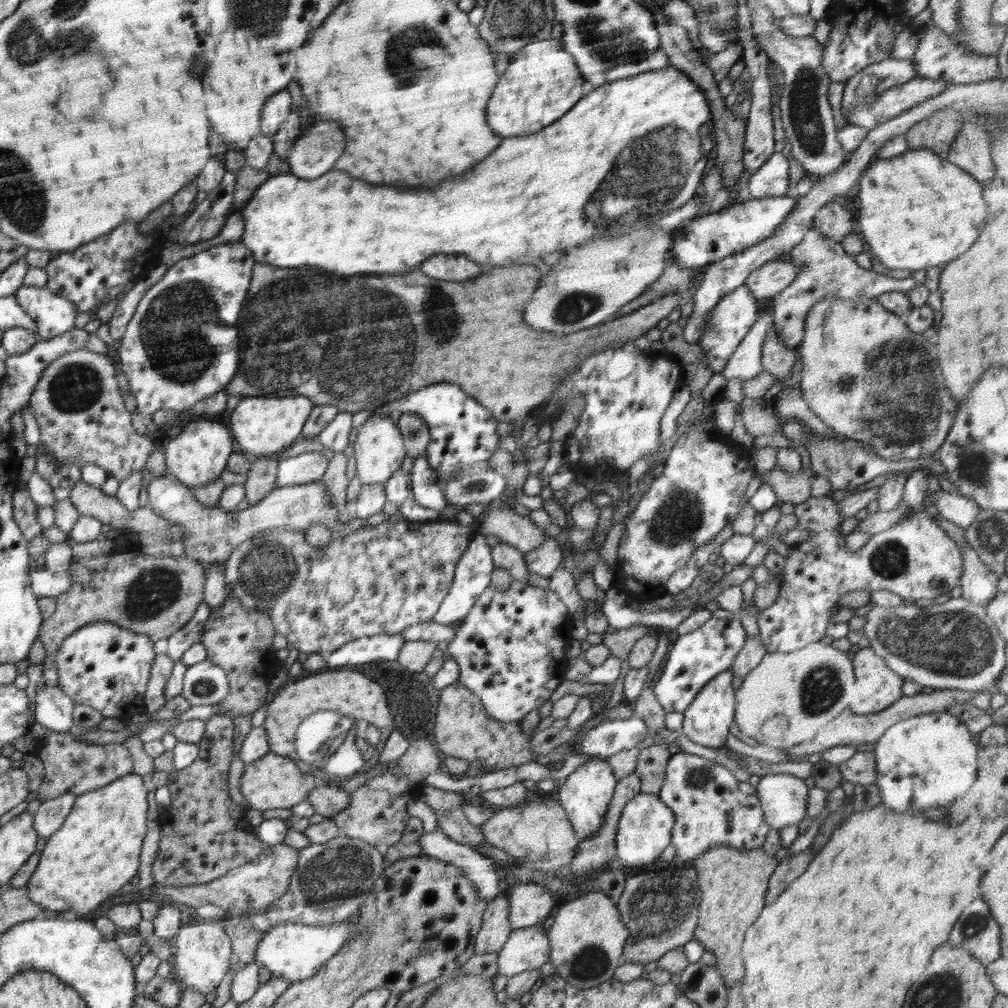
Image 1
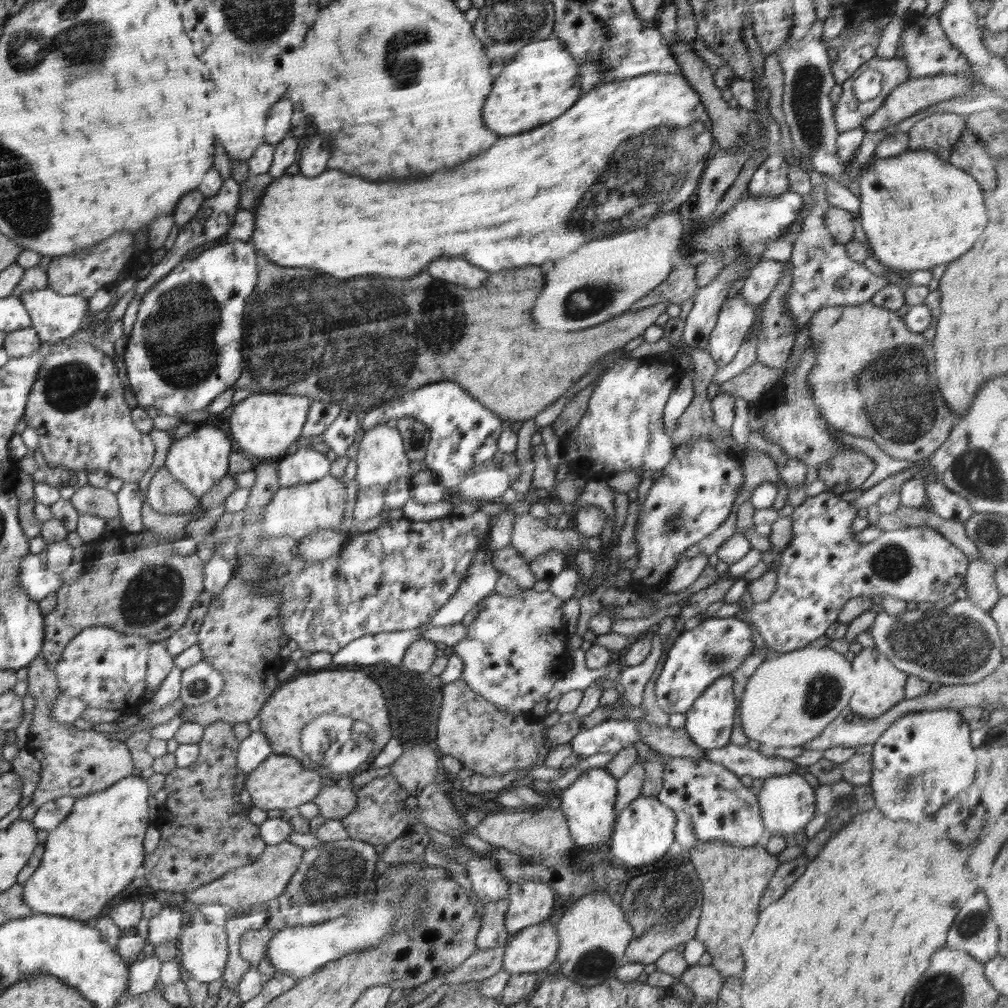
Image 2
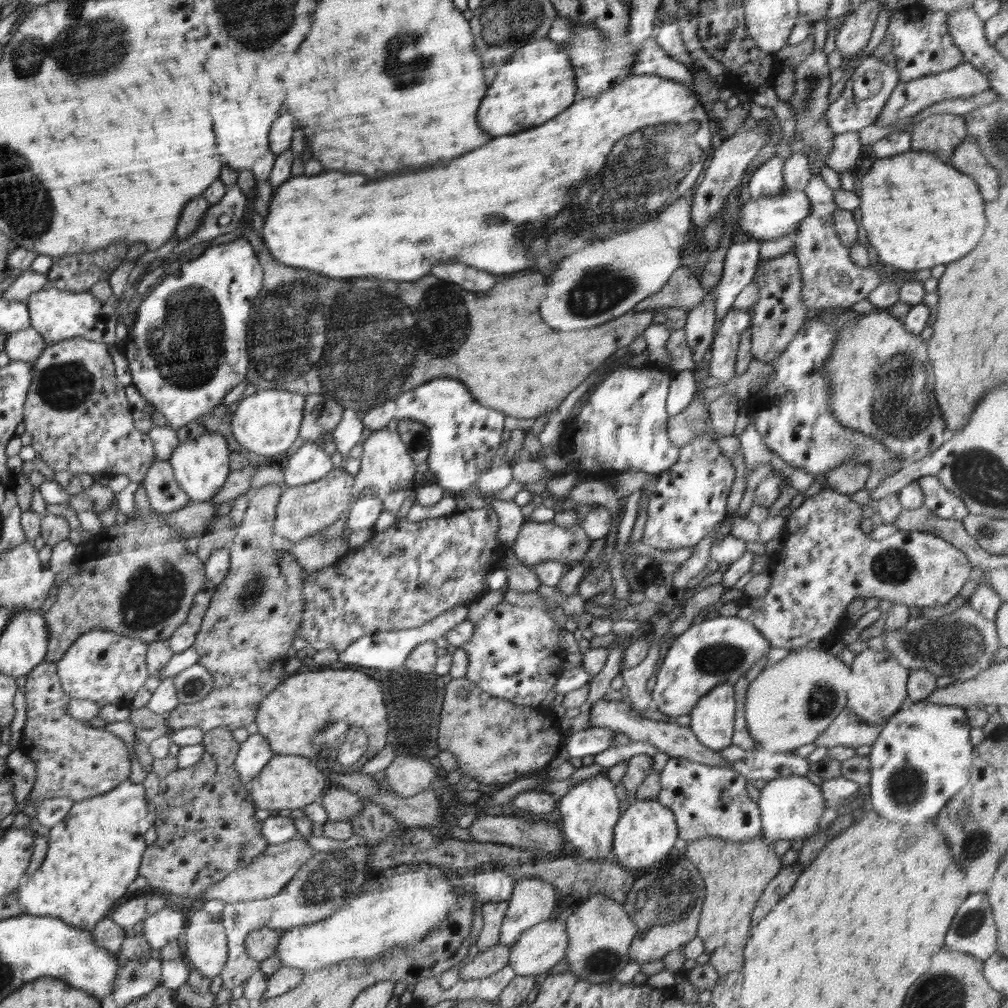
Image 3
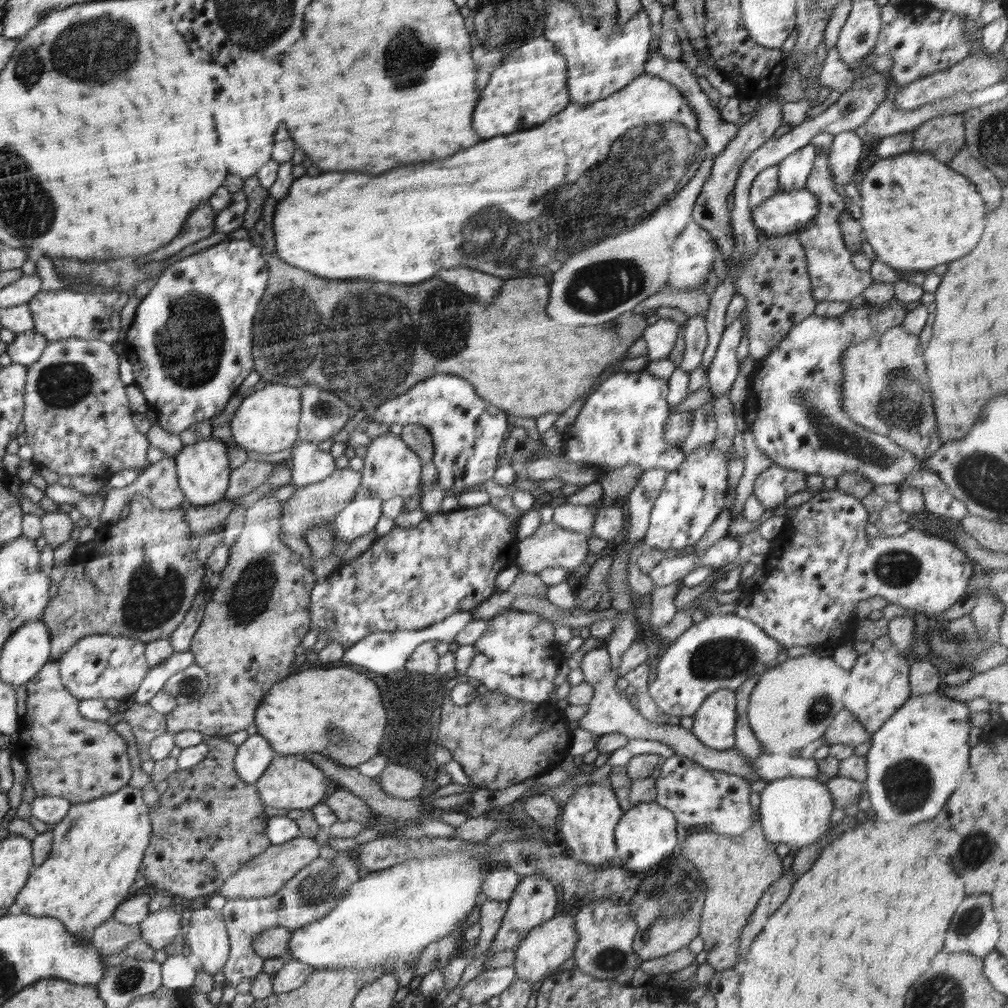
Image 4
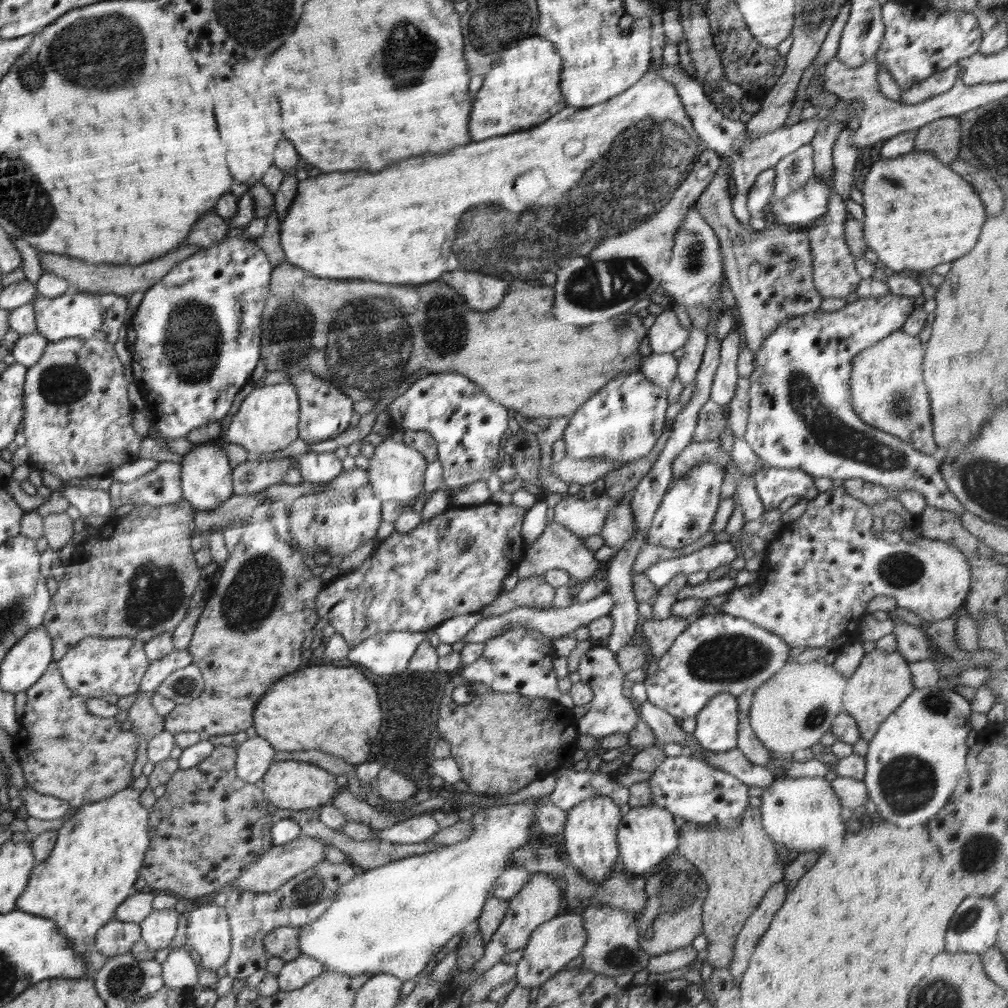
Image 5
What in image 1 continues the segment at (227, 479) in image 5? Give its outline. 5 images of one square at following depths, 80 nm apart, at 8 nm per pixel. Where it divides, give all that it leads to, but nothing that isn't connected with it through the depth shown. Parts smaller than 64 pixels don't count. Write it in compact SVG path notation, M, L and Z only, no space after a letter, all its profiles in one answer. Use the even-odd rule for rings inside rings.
M206 419L193 421L184 427L176 438L166 439L165 464L168 475L174 476L190 489L200 488L216 478L226 470L226 462L232 454L232 436L228 428L224 428L217 421Z

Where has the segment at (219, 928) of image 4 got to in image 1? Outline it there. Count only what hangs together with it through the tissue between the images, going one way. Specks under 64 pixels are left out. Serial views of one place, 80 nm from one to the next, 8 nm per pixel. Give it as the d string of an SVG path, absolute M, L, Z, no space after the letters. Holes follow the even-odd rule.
M194 918L192 923L182 926L179 934L173 940L176 951L171 959L172 969L174 969L175 979L182 988L194 989L196 992L208 994L216 992L220 985L220 980L226 976L230 967L230 938L224 931L222 925L216 922L206 922L202 919Z

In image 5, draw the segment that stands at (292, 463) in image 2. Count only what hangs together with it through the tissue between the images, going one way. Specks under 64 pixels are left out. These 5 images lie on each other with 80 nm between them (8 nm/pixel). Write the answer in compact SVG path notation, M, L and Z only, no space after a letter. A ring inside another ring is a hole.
M296 439L286 449L277 450L272 453L261 453L254 456L261 460L274 460L290 458L296 461L296 468L302 475L303 482L324 482L338 478L338 474L344 472L342 461L336 458L334 452L317 454L308 449L308 443L303 439Z

